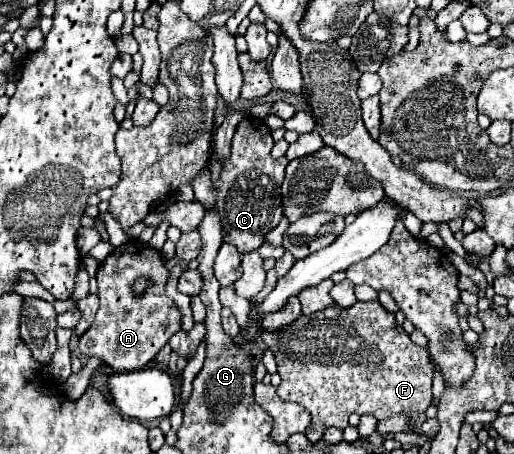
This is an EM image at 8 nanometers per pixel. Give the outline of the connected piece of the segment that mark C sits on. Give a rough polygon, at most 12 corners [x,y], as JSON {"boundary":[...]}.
{"boundary":[[244,118],[218,182],[190,183],[224,242],[256,250],[282,218],[286,158]]}

